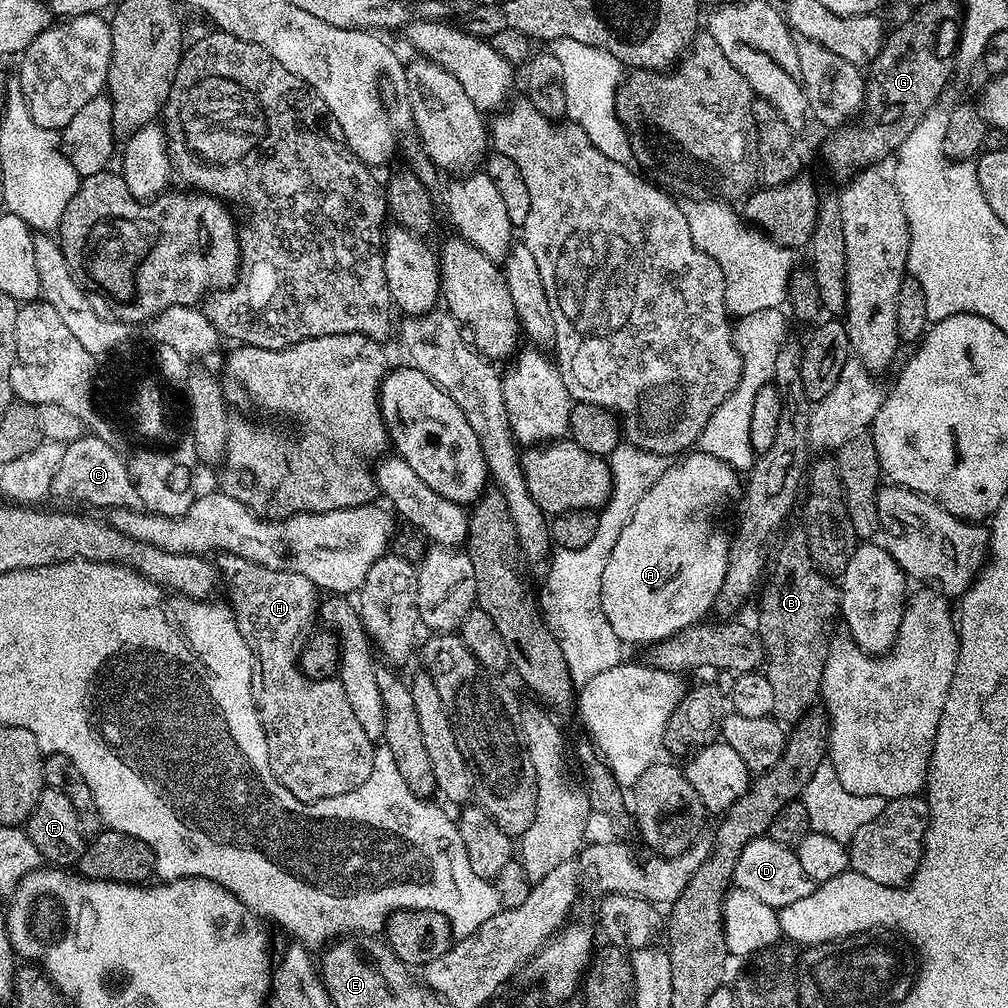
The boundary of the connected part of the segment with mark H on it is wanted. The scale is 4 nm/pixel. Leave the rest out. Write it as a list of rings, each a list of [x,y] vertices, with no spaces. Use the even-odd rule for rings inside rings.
[[[229,552],[219,553],[214,563],[223,583],[225,580],[236,595],[230,601],[232,617],[254,649],[252,697],[256,700],[256,712],[260,715],[266,734],[270,770],[274,778],[278,778],[278,782],[282,782],[282,786],[286,786],[286,790],[290,790],[290,794],[294,794],[294,798],[304,804],[313,804],[315,800],[322,798],[334,798],[362,786],[362,782],[370,778],[370,770],[374,770],[374,741],[366,734],[366,730],[362,730],[358,718],[354,718],[354,710],[350,710],[350,701],[346,699],[346,690],[342,690],[339,679],[312,680],[301,672],[298,663],[300,645],[306,633],[313,627],[312,619],[315,621],[318,616],[316,585],[302,574],[270,570]]]

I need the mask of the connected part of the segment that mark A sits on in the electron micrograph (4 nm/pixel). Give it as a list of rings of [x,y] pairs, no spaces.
[[[699,450],[689,451],[680,459],[672,462],[677,464],[669,463],[654,486],[642,494],[630,522],[626,522],[626,530],[610,550],[606,570],[602,570],[602,614],[606,614],[610,630],[625,645],[653,646],[683,628],[701,623],[707,617],[704,615],[713,611],[718,590],[722,590],[722,578],[726,578],[730,536],[720,529],[720,511],[735,492],[737,495],[741,491],[741,477],[736,477],[737,469]]]

